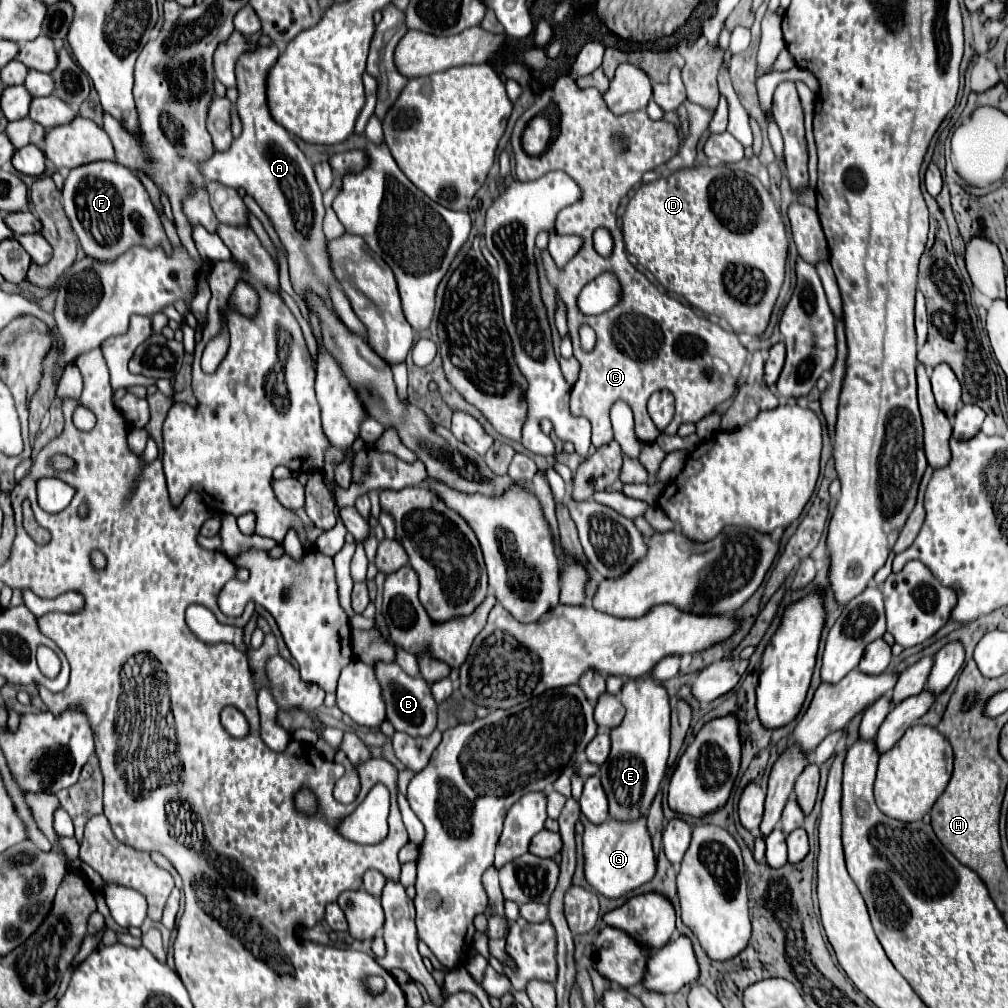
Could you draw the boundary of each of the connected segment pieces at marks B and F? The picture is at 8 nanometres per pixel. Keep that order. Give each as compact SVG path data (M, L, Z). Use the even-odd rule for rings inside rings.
M376 663L376 677L384 691L388 721L394 725L394 729L408 733L412 737L428 737L436 729L436 707L438 707L428 689L428 683L424 679L412 679L396 663L394 665Z
M96 161L72 169L62 189L62 205L84 253L96 261L116 261L116 257L126 253L132 245L148 245L148 249L160 245L162 249L172 249L144 185L120 163Z

